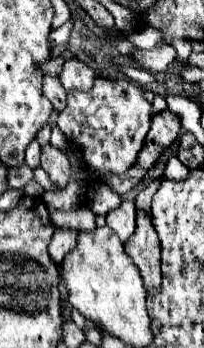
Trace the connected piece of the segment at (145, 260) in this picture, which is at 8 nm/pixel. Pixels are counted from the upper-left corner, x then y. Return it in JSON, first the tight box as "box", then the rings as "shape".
{"box":[125,215,161,291],"shape":[[[149,215],[137,217],[137,229],[131,239],[125,243],[127,255],[135,261],[141,271],[145,289],[155,291],[161,285],[161,269],[159,269],[159,239],[151,225]]]}

